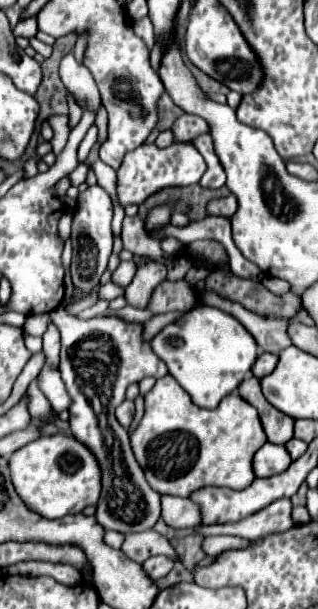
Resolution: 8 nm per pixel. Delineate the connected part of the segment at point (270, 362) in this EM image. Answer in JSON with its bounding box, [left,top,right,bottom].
[252,353,278,377]

